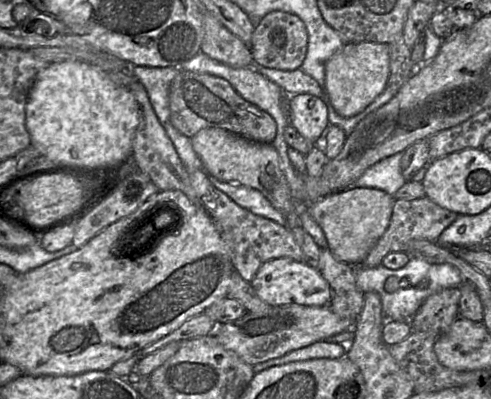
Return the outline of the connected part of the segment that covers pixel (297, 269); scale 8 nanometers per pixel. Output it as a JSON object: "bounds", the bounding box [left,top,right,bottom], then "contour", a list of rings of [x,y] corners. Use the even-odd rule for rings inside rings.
{"bounds":[250,258,333,307],"contour":[[[291,258],[271,259],[262,264],[250,282],[261,300],[271,306],[298,304],[321,307],[330,303],[333,292],[317,268]]]}

